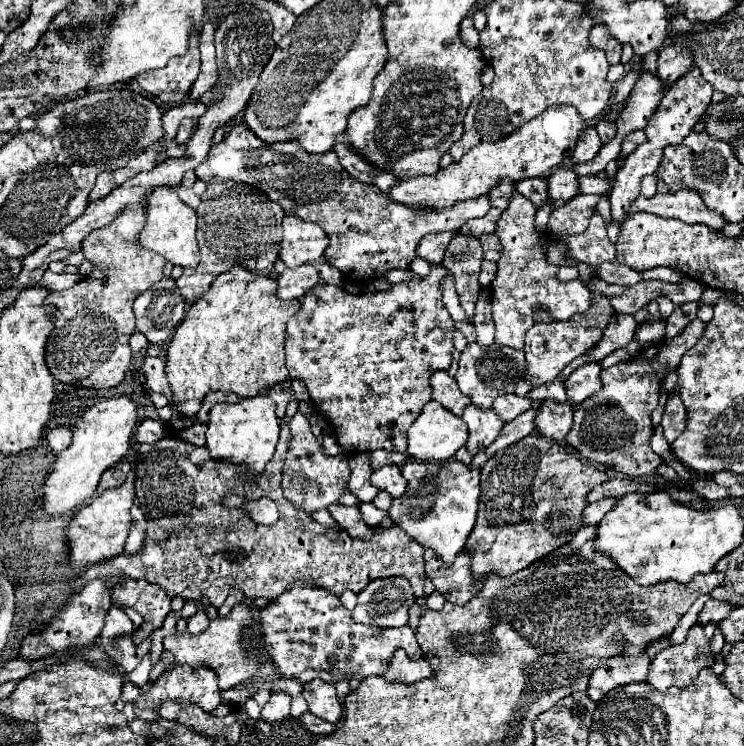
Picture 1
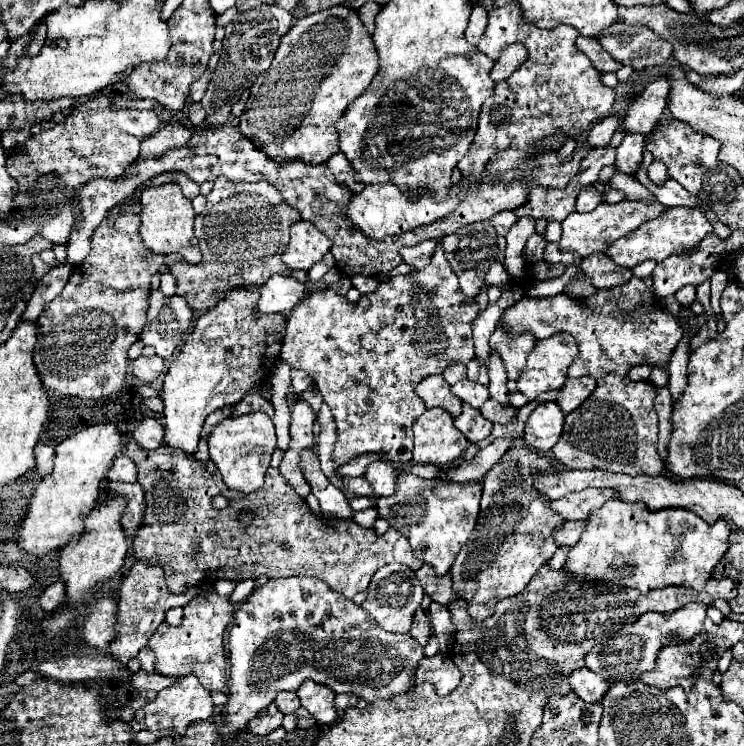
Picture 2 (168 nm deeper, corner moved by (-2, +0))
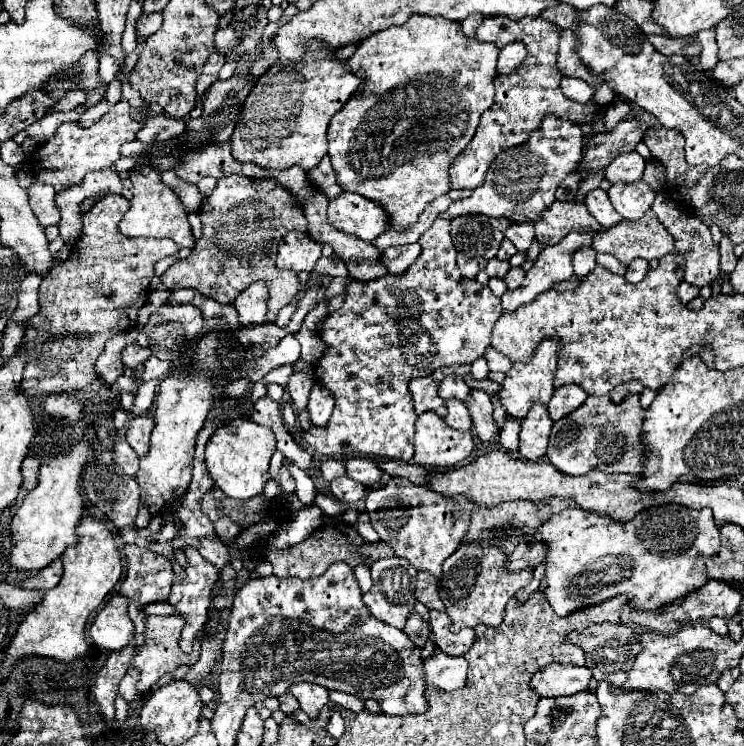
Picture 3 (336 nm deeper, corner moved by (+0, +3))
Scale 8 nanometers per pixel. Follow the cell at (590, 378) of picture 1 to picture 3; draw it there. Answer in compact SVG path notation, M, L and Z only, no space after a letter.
M566 384L556 388L554 398L548 404L548 412L552 416L552 420L560 420L566 414L574 412L584 400L588 398L586 390L582 390L582 386L574 386L574 384Z

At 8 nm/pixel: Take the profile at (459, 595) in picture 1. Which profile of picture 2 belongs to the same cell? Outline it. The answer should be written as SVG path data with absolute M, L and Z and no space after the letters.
M422 565L418 571L416 571L416 579L420 581L422 589L426 591L426 595L430 595L432 601L440 603L440 605L448 605L452 601L458 599L458 595L452 591L452 577L450 575L444 575L444 577L438 577L434 573L432 567L428 565Z

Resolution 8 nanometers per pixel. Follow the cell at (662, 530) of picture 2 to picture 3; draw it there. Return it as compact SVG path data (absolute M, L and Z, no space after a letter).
M660 504L642 510L630 522L612 520L590 510L566 508L554 514L536 534L538 542L546 542L546 574L542 590L558 616L566 616L590 604L600 604L612 596L626 594L628 600L640 610L654 610L660 604L668 604L698 590L708 582L706 560L720 548L720 526L714 522L710 510L692 510L678 504Z

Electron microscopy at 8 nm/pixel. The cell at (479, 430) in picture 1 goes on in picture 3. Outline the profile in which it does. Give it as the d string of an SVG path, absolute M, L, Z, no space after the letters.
M450 400L448 404L448 416L444 418L448 426L462 430L462 432L470 432L472 430L472 418L470 412L466 410L466 404L460 400Z

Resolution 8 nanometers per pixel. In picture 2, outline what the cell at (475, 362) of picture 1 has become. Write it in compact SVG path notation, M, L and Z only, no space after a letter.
M468 379L452 385L450 391L452 391L452 395L456 395L460 401L464 401L464 403L476 407L476 409L480 409L480 407L490 399L490 393L488 393L488 387L486 387L486 385L482 385L482 383L472 383L472 381L468 381Z

